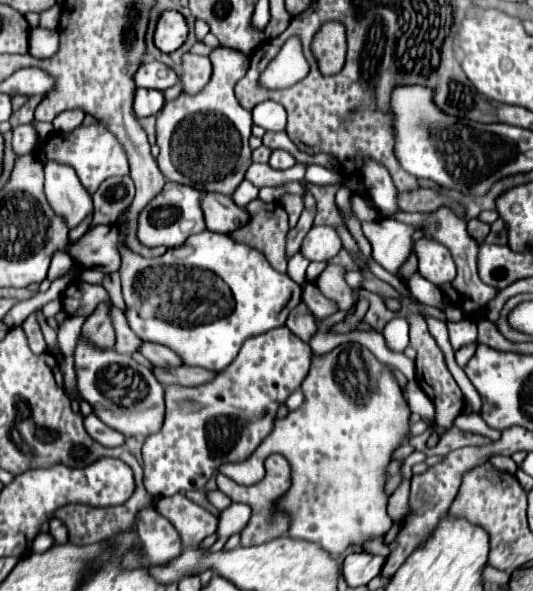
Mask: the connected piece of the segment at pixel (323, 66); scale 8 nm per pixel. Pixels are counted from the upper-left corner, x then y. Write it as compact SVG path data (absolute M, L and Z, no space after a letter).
M325 23L313 37L311 53L317 61L321 75L333 75L341 71L345 63L345 27L339 23Z

